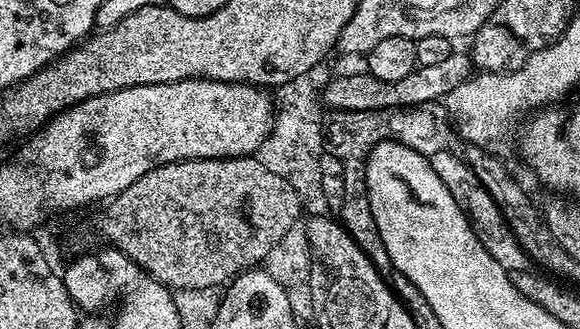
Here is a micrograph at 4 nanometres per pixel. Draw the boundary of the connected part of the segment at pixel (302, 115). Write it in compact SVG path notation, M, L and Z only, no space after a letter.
M339 55L334 64L334 70L330 72L327 63L321 63L308 70L305 74L292 79L289 83L284 83L274 94L276 101L276 113L274 124L270 130L269 138L262 144L258 151L259 160L268 166L274 173L279 174L296 190L299 195L308 196L320 192L321 172L314 172L314 168L306 168L306 172L286 172L286 165L290 160L282 160L282 152L294 152L294 164L314 164L314 160L324 155L325 131L324 113L321 106L321 91L326 88L328 82L334 76L351 76L352 74L367 73L367 60L362 55Z

